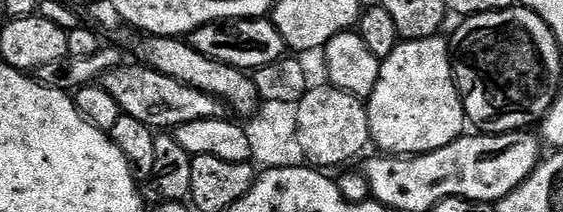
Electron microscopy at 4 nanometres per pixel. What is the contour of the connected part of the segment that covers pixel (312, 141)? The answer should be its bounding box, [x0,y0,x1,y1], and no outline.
[298,86,371,170]

